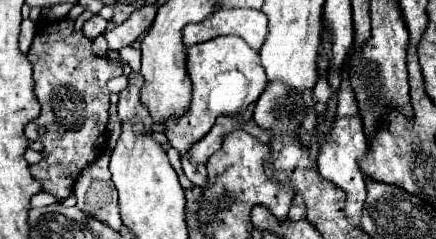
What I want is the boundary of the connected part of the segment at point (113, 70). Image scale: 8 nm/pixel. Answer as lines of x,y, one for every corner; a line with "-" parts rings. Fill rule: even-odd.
63,17
57,21
39,21
27,59
33,65
35,95
41,103
41,115
27,125
27,137
45,145
45,159
31,165
31,173
41,181
43,191
65,199
81,175
81,171
97,159
101,153
101,125
109,119
109,89
107,81
123,73
123,69
111,63
107,57
97,57
91,51
91,41
83,31
75,31
75,21
-
37,127
45,127
43,135
37,135

